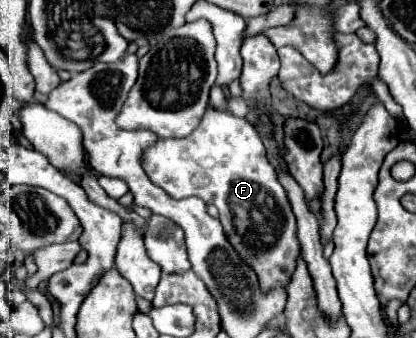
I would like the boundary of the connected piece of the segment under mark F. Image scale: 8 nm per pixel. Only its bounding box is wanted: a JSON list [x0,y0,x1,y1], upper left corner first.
[145,107,301,293]

